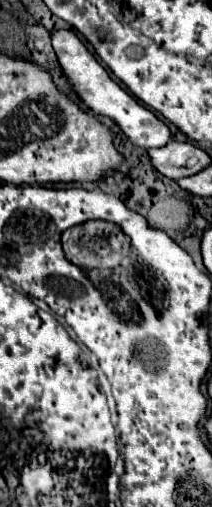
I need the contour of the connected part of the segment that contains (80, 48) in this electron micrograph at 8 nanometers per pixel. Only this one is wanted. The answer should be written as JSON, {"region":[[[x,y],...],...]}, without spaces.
{"region":[[[53,30],[53,50],[59,58],[59,64],[63,68],[63,72],[67,74],[67,78],[71,80],[75,92],[79,94],[79,98],[85,102],[85,106],[101,116],[113,118],[121,130],[125,132],[125,136],[141,148],[157,148],[157,146],[165,146],[171,140],[171,130],[169,124],[165,120],[161,120],[155,112],[151,112],[149,108],[145,108],[141,102],[137,102],[127,90],[123,90],[115,80],[111,80],[109,72],[101,66],[101,62],[87,50],[87,46],[77,38],[77,34],[73,30]]]}

